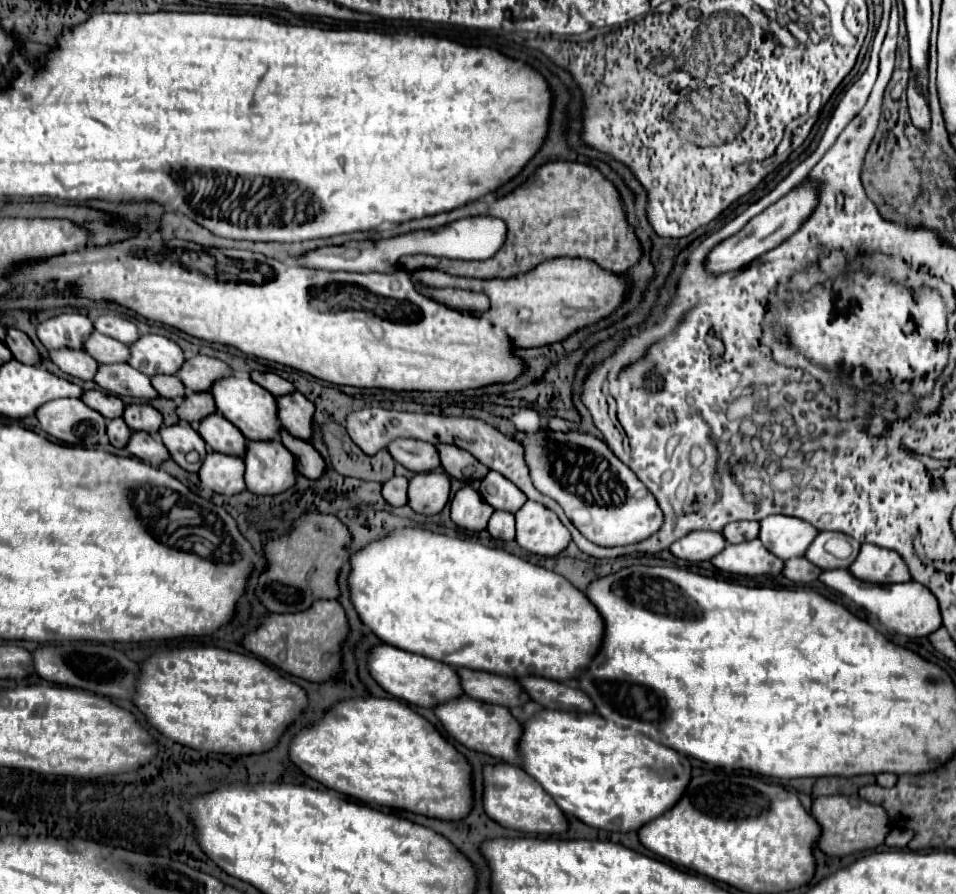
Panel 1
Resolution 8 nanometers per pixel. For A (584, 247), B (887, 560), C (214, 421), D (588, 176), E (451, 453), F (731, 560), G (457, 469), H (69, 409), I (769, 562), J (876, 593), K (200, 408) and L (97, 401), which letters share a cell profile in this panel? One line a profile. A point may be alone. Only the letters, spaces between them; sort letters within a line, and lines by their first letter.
A D
B
C
E G
F I
H
J
K
L

